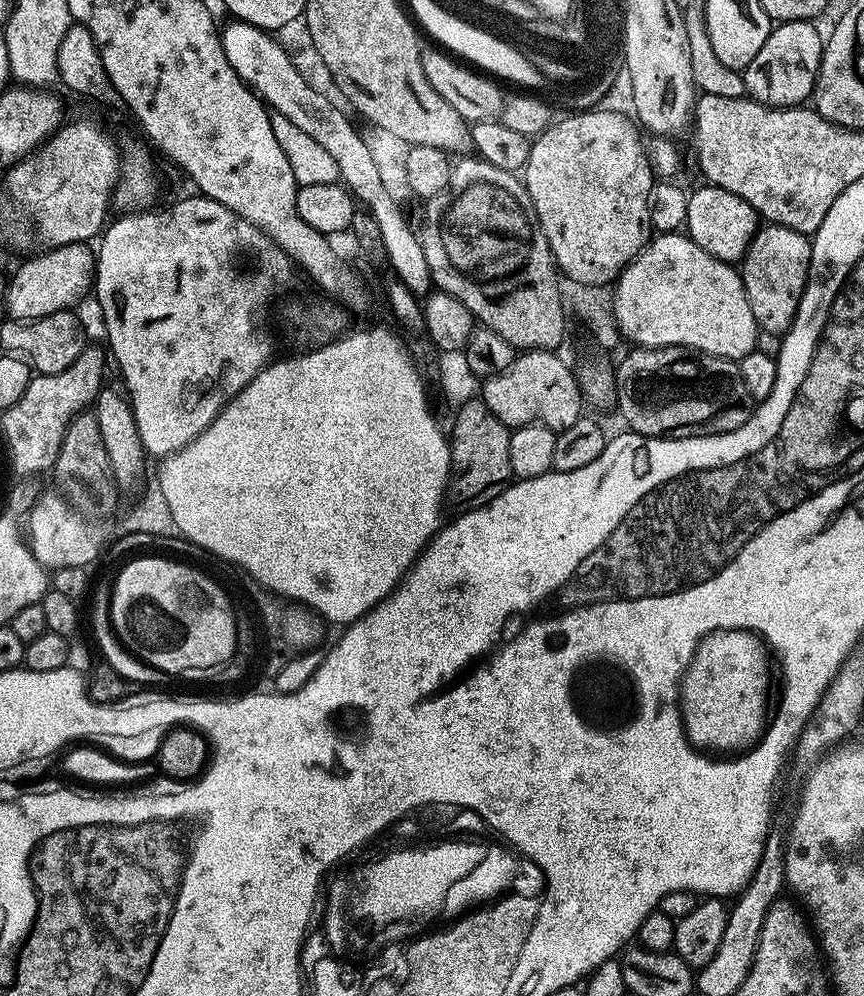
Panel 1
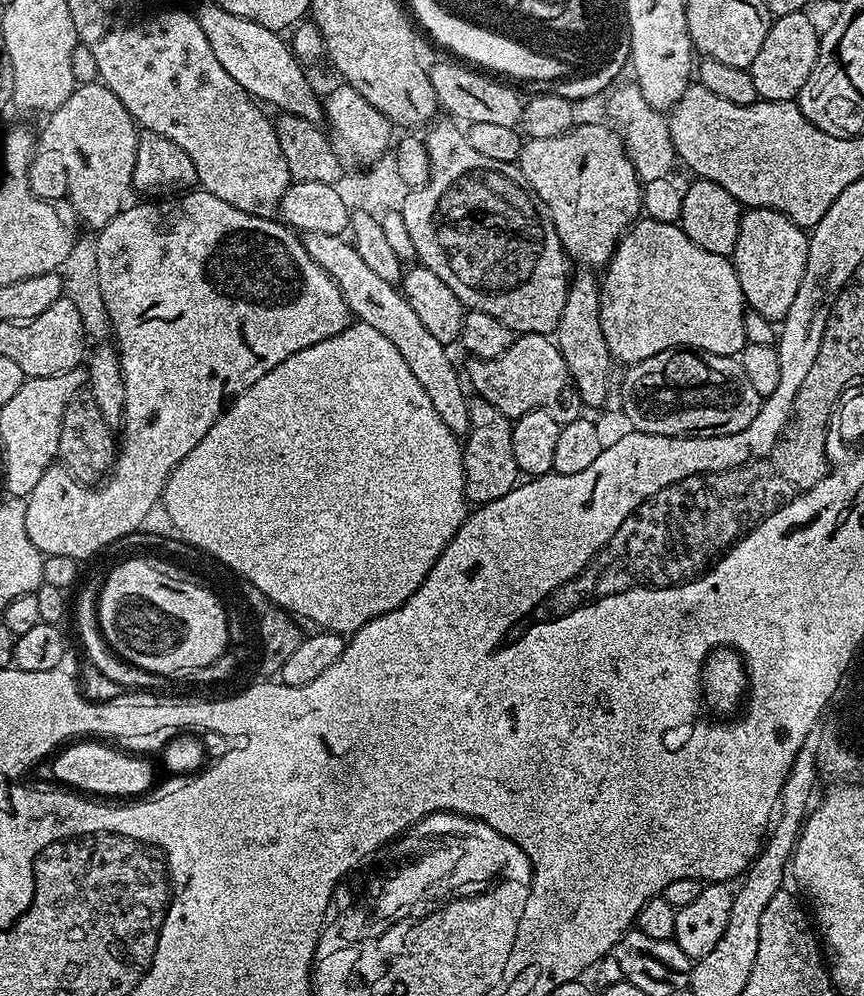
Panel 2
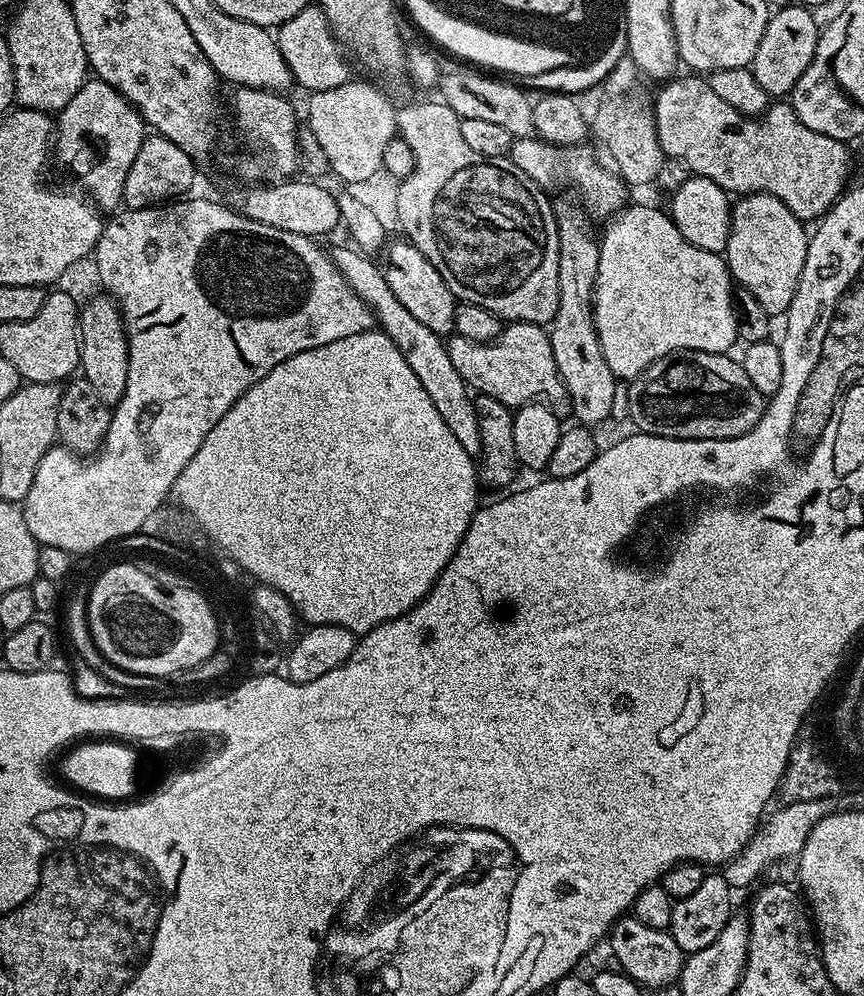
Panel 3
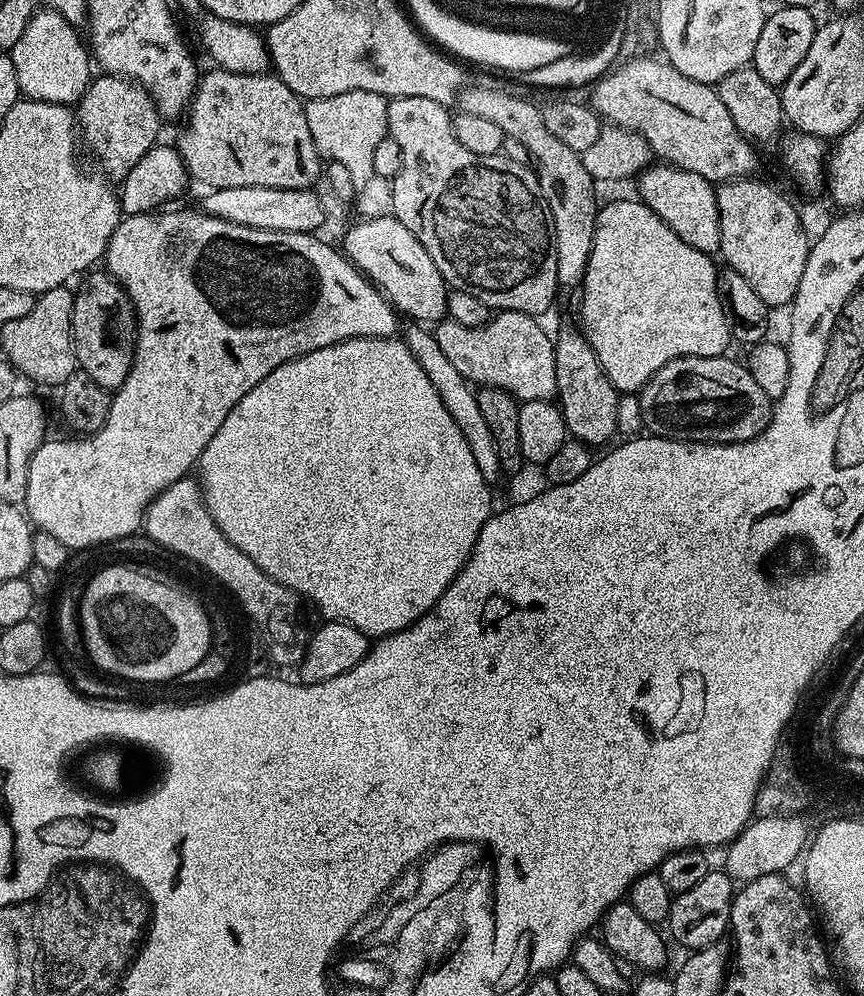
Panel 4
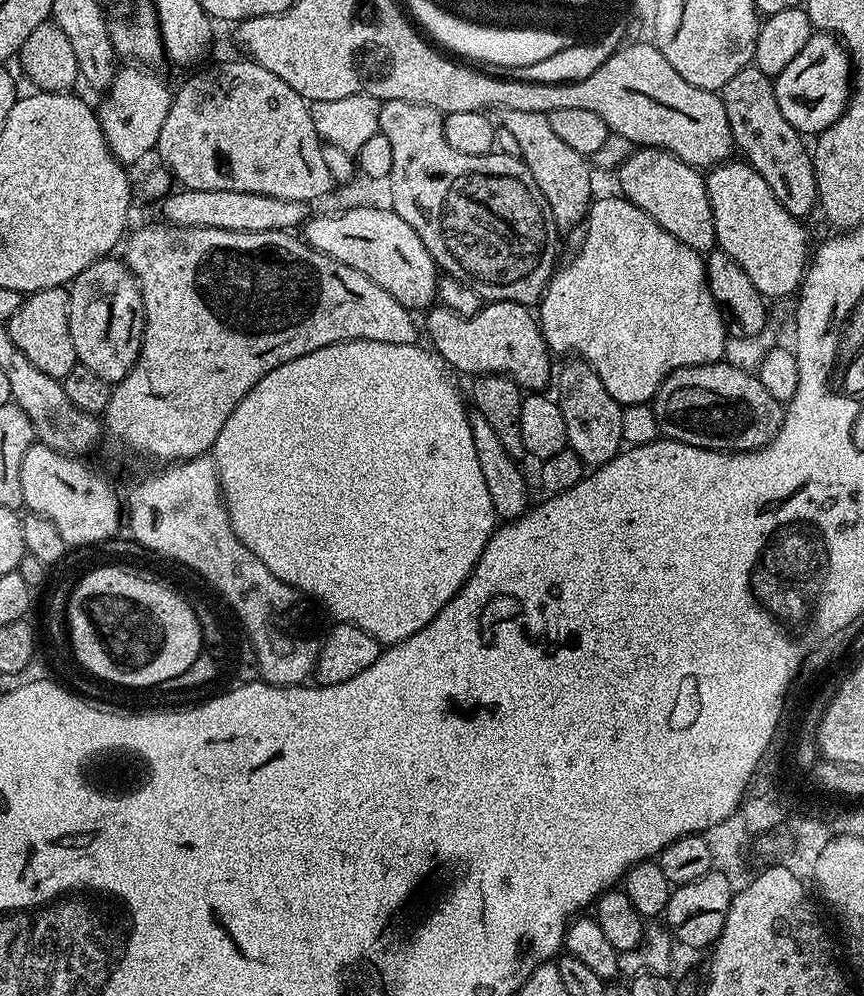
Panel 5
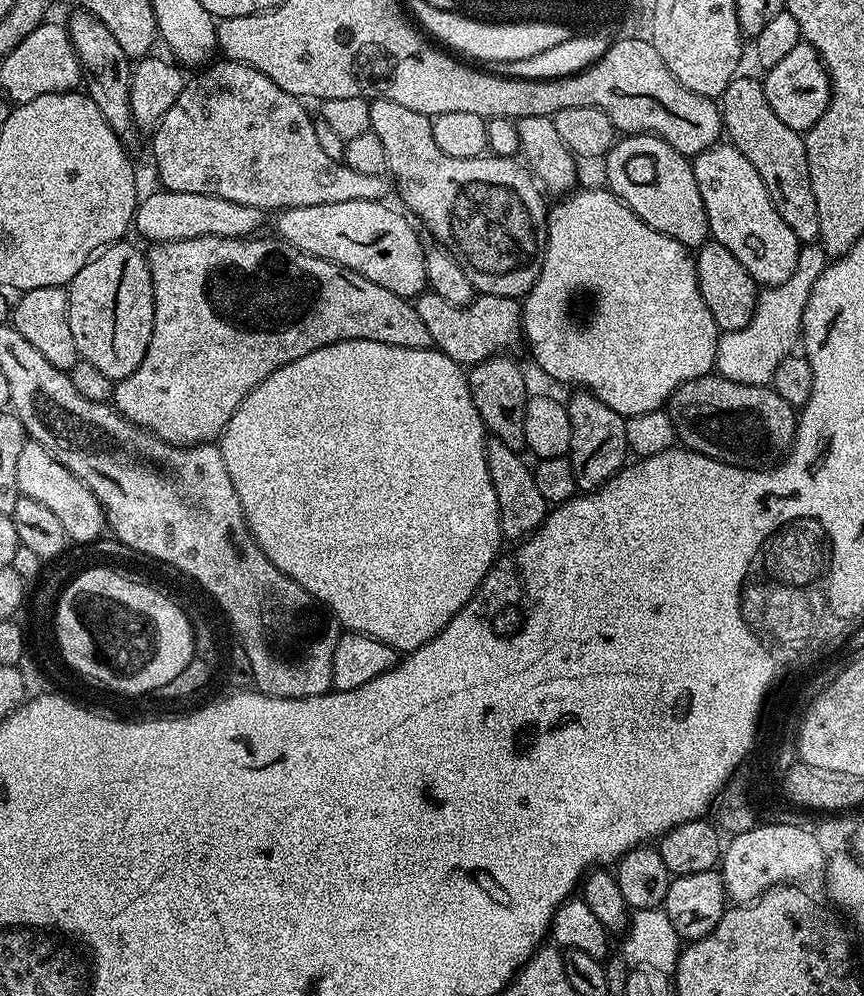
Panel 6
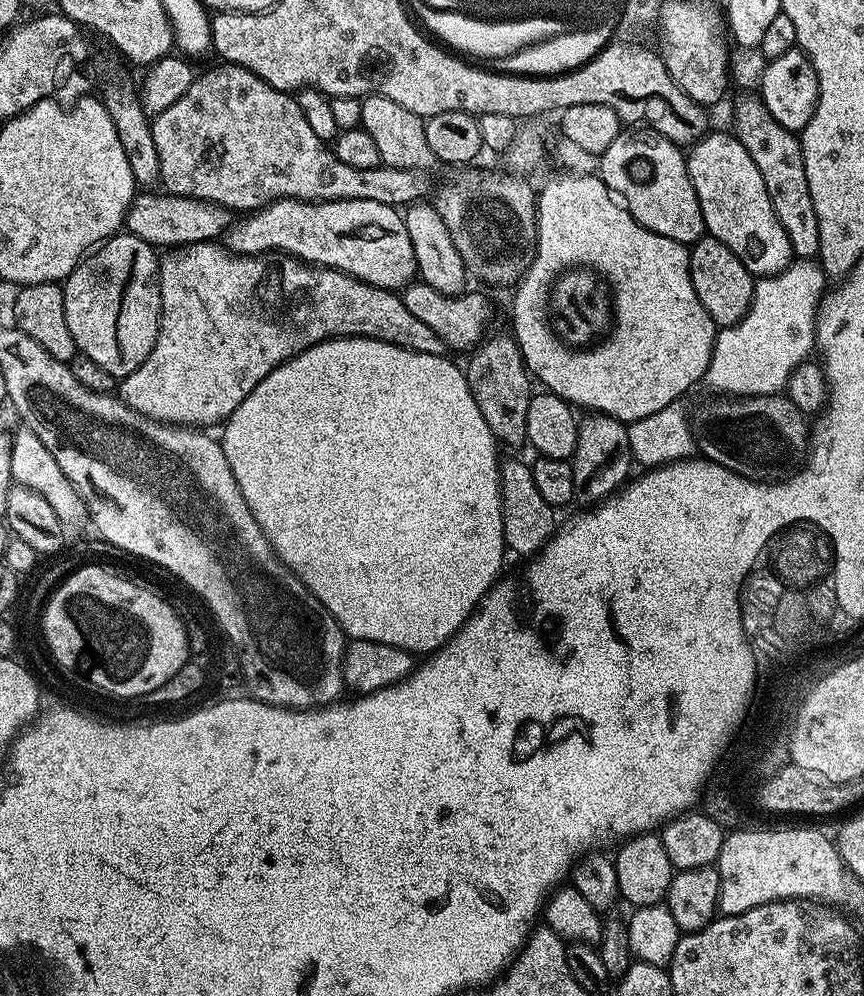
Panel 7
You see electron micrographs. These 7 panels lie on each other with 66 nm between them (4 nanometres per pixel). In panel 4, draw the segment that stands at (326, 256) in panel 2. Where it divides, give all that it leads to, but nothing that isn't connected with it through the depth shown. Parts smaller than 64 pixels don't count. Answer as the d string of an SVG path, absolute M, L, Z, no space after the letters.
M412 324L408 327L410 328L404 334L405 344L414 354L414 358L418 359L419 365L422 366L422 370L426 372L427 377L430 378L430 382L438 391L446 410L450 411L450 416L454 419L454 422L458 423L458 428L461 430L462 436L466 438L466 442L469 443L474 462L477 463L478 470L481 471L484 480L489 484L495 484L500 476L502 477L503 468L498 458L497 448L494 446L493 435L486 423L486 418L482 415L482 410L478 407L476 392L462 378L458 370L455 370L454 366L447 361L446 356L442 354L435 333L418 324Z

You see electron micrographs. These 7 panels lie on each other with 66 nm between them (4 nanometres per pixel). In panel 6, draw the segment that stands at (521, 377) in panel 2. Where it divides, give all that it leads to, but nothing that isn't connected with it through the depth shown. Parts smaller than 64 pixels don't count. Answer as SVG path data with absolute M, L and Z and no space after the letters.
M425 290L415 297L418 318L430 330L433 345L461 366L481 364L493 354L503 353L522 336L520 314L522 304L511 296L477 295L466 305L446 302L446 298Z

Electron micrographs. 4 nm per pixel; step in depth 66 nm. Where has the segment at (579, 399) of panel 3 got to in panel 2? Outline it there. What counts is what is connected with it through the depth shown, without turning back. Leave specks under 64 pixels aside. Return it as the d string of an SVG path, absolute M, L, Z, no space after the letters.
M580 270L571 277L566 306L562 306L562 318L554 333L554 342L566 362L572 382L576 385L581 401L596 408L608 396L608 375L612 372L614 361L606 346L606 338L600 325L600 284L591 271Z

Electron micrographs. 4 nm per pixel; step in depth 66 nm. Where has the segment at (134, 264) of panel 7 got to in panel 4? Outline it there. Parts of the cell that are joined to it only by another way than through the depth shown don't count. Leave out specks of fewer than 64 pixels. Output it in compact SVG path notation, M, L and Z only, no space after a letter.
M99 271L88 274L93 276L85 275L84 285L75 289L72 337L76 343L77 365L90 374L98 386L115 390L130 374L132 360L136 357L136 310L126 289L107 271Z

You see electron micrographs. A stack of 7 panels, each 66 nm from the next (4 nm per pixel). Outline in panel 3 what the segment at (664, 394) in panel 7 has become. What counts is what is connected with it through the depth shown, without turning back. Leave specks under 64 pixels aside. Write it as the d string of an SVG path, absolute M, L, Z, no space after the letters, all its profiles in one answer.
M647 202L621 208L607 221L604 236L599 237L600 257L592 317L606 366L610 366L620 382L635 380L655 360L679 352L681 348L727 353L728 347L738 340L734 281L725 257L718 252L698 250L694 242L686 242L678 226L674 226L671 215L656 208Z

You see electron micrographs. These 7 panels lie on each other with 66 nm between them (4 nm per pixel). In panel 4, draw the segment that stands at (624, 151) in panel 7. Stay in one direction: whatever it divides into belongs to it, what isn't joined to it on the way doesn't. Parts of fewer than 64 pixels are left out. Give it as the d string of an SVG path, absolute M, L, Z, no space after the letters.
M656 162L644 169L638 177L639 199L648 205L686 246L709 254L720 251L720 219L713 181L693 172L674 168L667 162Z

